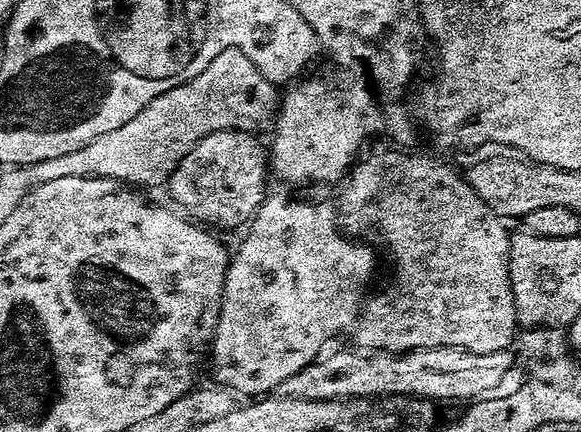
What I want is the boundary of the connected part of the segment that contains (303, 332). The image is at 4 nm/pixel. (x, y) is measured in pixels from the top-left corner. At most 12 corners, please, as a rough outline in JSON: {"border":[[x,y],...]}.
{"border":[[266,196],[209,353],[255,399],[350,330],[375,253]]}

